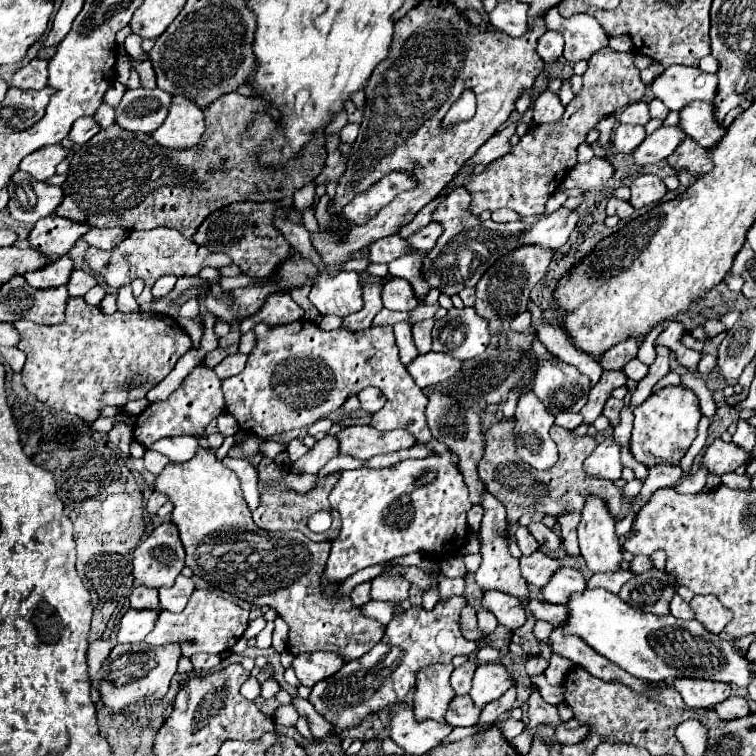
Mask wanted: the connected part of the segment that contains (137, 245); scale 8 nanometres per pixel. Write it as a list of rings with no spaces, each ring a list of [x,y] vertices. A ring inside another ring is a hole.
[[[158,227],[150,231],[132,231],[122,243],[112,247],[110,251],[102,251],[96,247],[88,247],[84,257],[88,269],[104,279],[104,283],[110,289],[122,289],[124,285],[130,285],[136,277],[144,279],[148,287],[154,285],[154,281],[162,275],[198,275],[204,267],[222,269],[226,265],[232,265],[232,259],[224,253],[210,253],[206,247],[200,247],[186,237],[182,237],[176,229]]]

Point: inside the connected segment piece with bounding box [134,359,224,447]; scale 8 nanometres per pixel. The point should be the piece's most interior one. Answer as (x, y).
(198, 400)

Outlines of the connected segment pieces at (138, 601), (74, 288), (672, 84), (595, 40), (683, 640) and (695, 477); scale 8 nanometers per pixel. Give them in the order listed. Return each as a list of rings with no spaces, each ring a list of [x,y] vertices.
[[[136,587],[130,595],[130,605],[134,609],[160,609],[158,591],[148,587]]]
[[[74,271],[70,275],[70,281],[68,281],[68,293],[70,297],[82,297],[88,289],[92,289],[96,285],[96,279],[92,273],[88,271]]]
[[[672,65],[650,83],[650,89],[670,111],[678,111],[694,99],[710,103],[716,95],[716,77],[698,67]]]
[[[556,5],[550,7],[542,17],[546,29],[558,31],[566,37],[564,57],[568,61],[576,63],[580,59],[590,59],[596,51],[608,45],[608,35],[592,15],[574,15],[570,19],[564,19],[558,13],[558,5]]]
[[[586,589],[586,591],[582,591],[582,593],[572,593],[572,595],[568,597],[568,601],[566,601],[566,609],[568,609],[568,617],[566,617],[566,621],[564,621],[558,629],[560,629],[564,635],[576,635],[576,637],[580,637],[580,639],[586,641],[594,651],[598,651],[600,655],[608,657],[612,663],[620,665],[624,671],[632,673],[634,677],[644,677],[644,679],[648,679],[648,681],[674,681],[674,679],[678,679],[678,677],[692,677],[692,679],[712,679],[712,681],[734,683],[734,685],[740,685],[740,687],[746,687],[746,683],[750,681],[750,675],[748,675],[746,665],[744,665],[744,659],[738,661],[738,659],[740,659],[740,653],[738,653],[736,649],[732,649],[728,643],[722,643],[722,645],[716,647],[716,645],[714,645],[714,637],[718,637],[718,635],[708,633],[698,621],[684,621],[684,619],[672,617],[670,613],[668,613],[668,615],[654,615],[654,613],[644,613],[644,611],[640,611],[640,609],[632,609],[630,605],[626,605],[624,601],[620,601],[618,595],[614,595],[614,593],[606,591],[606,589],[592,589],[592,591]]]
[[[698,469],[696,473],[684,477],[676,485],[676,493],[700,493],[706,485],[706,477],[708,477],[708,473],[704,473],[704,469]]]

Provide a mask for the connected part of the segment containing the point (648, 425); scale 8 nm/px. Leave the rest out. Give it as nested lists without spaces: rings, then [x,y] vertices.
[[[672,385],[652,393],[638,409],[634,409],[634,431],[630,439],[630,451],[634,459],[644,463],[646,467],[658,463],[678,465],[696,437],[700,417],[700,403],[692,389],[684,385]]]

